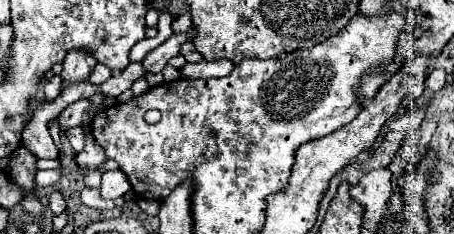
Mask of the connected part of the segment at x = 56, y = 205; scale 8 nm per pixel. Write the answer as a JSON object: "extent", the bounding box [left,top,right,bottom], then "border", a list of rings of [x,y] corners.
{"extent":[48,192,66,214],"border":[[[52,192],[48,196],[48,208],[52,210],[52,214],[62,214],[66,210],[66,202],[64,202],[64,196],[60,192]]]}

